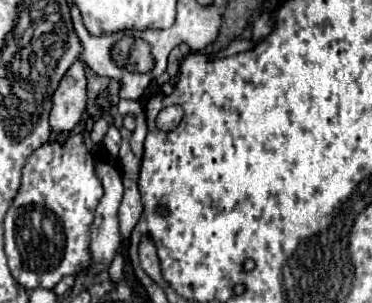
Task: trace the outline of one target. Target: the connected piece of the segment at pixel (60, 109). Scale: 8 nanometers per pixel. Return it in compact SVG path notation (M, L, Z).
M77 59L53 93L53 107L49 117L51 129L55 133L71 131L81 121L85 105L87 105L85 63Z

